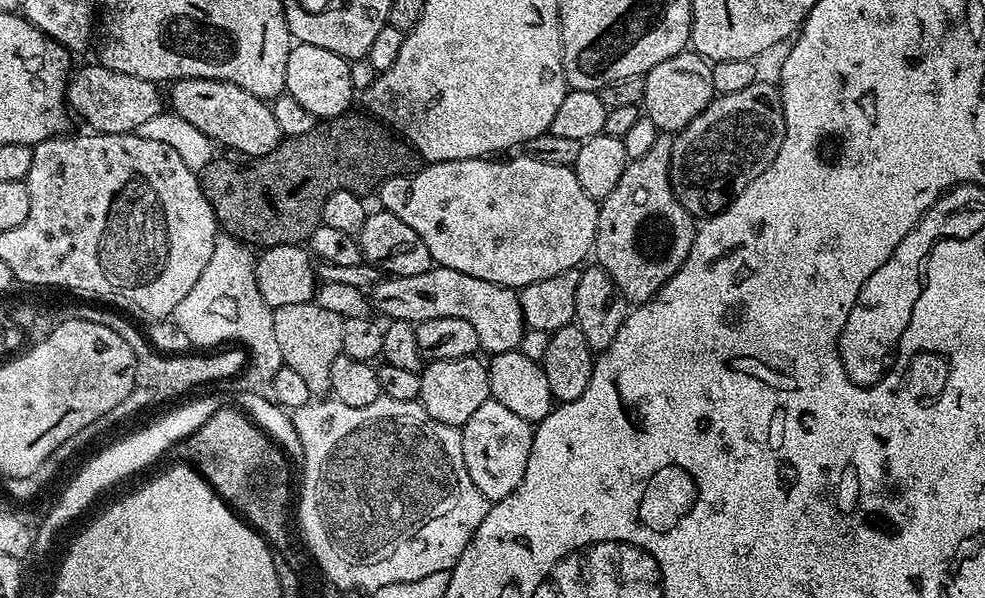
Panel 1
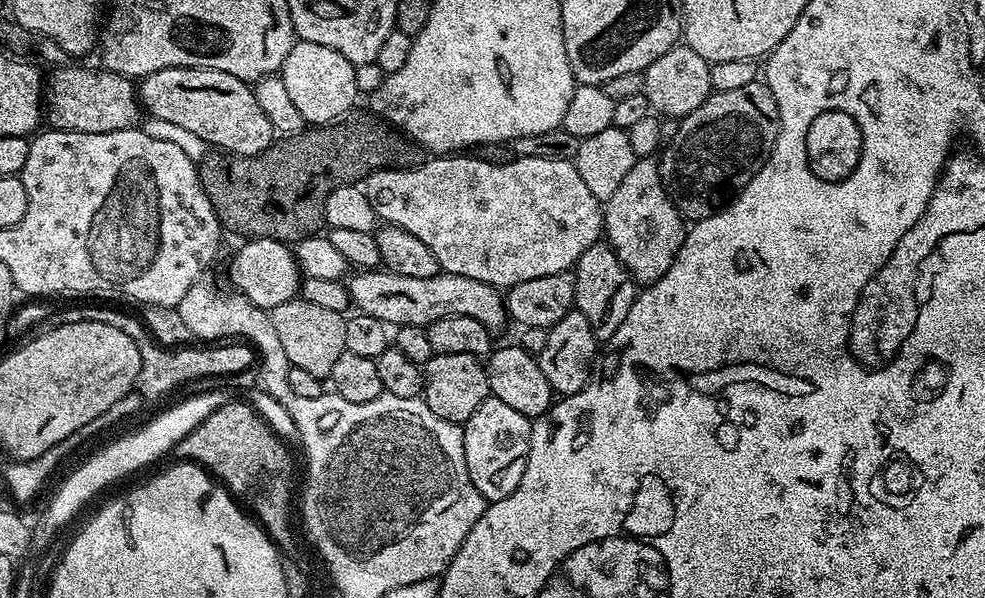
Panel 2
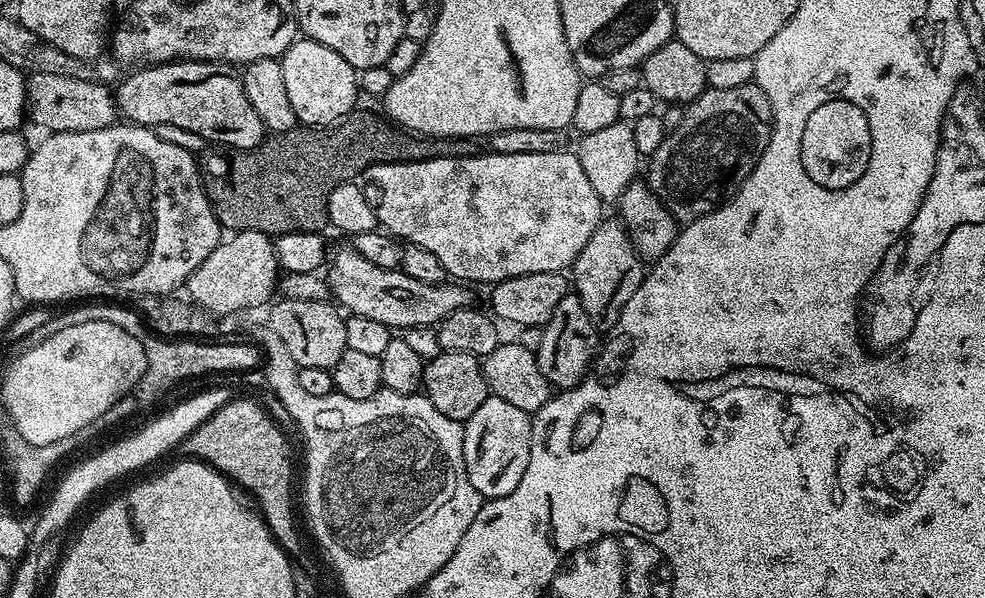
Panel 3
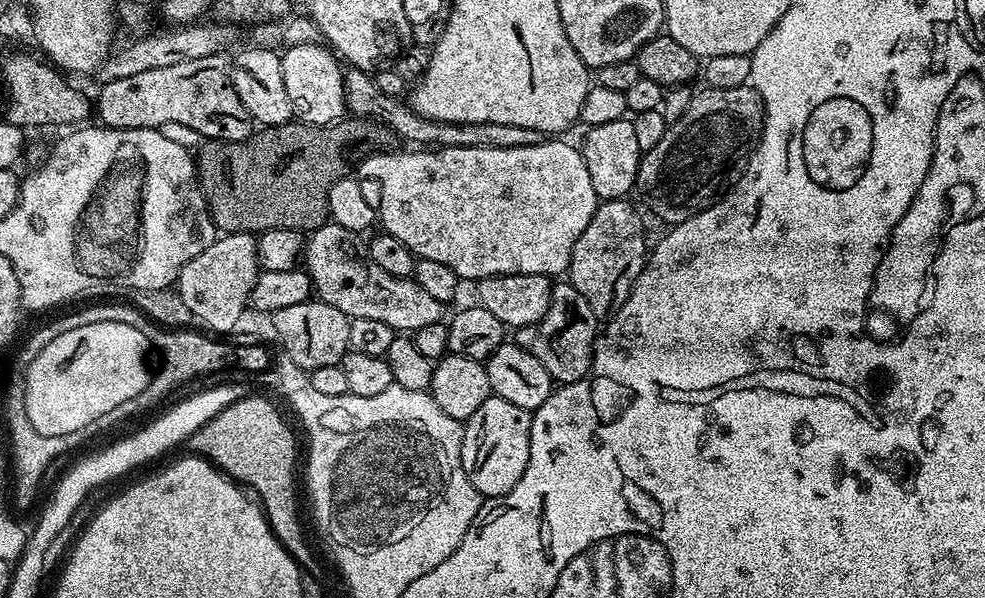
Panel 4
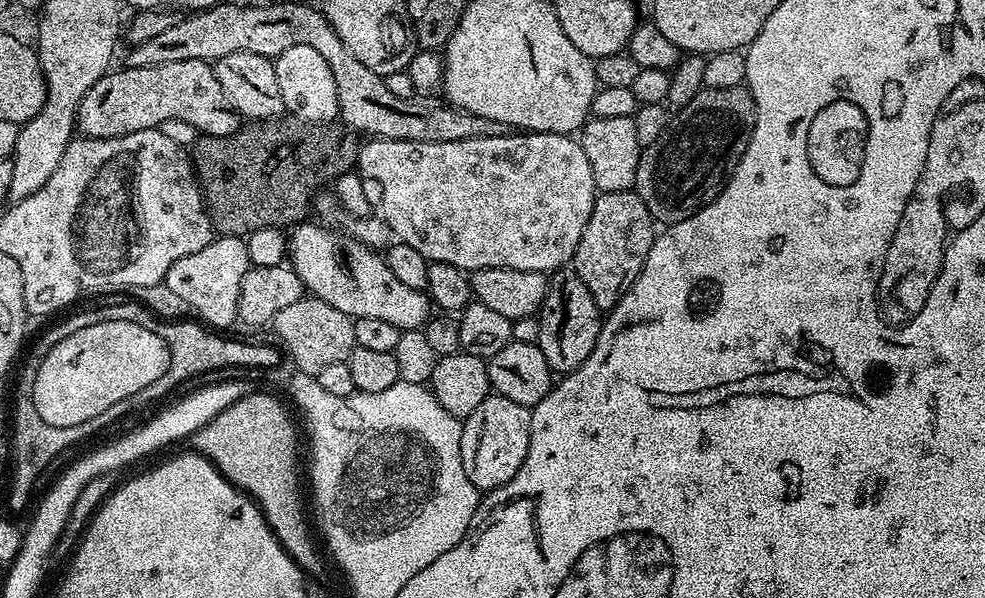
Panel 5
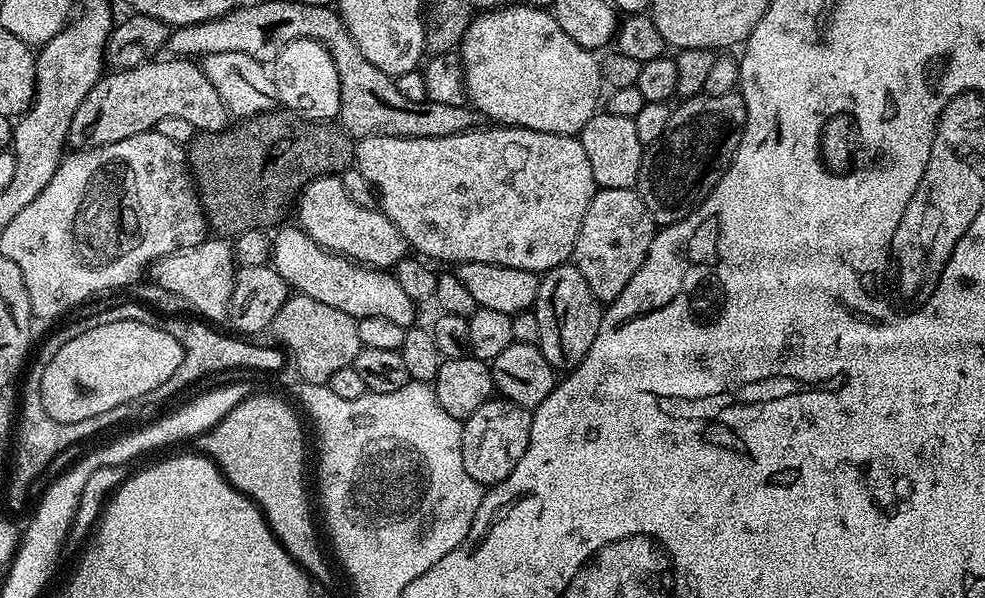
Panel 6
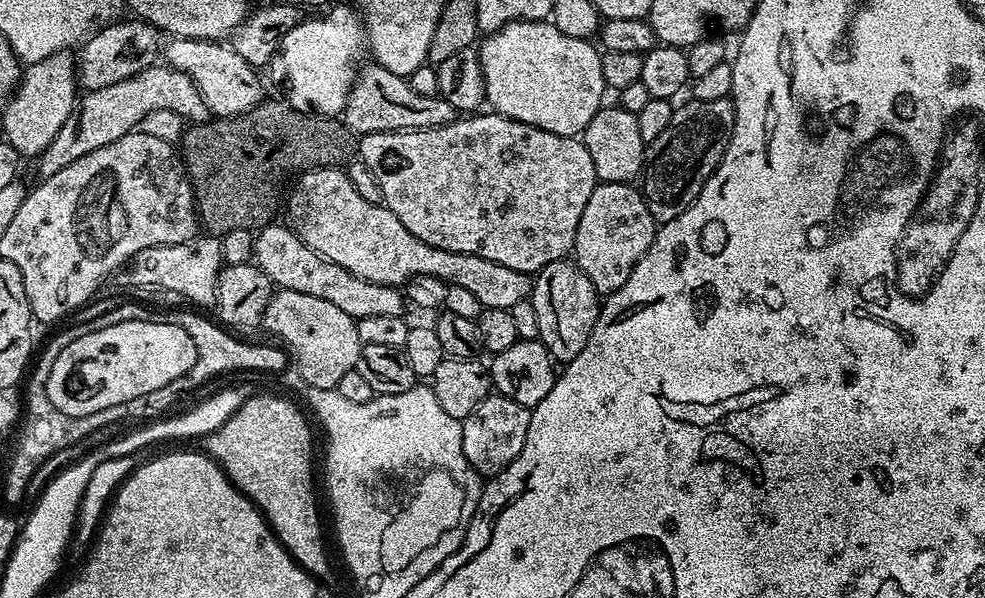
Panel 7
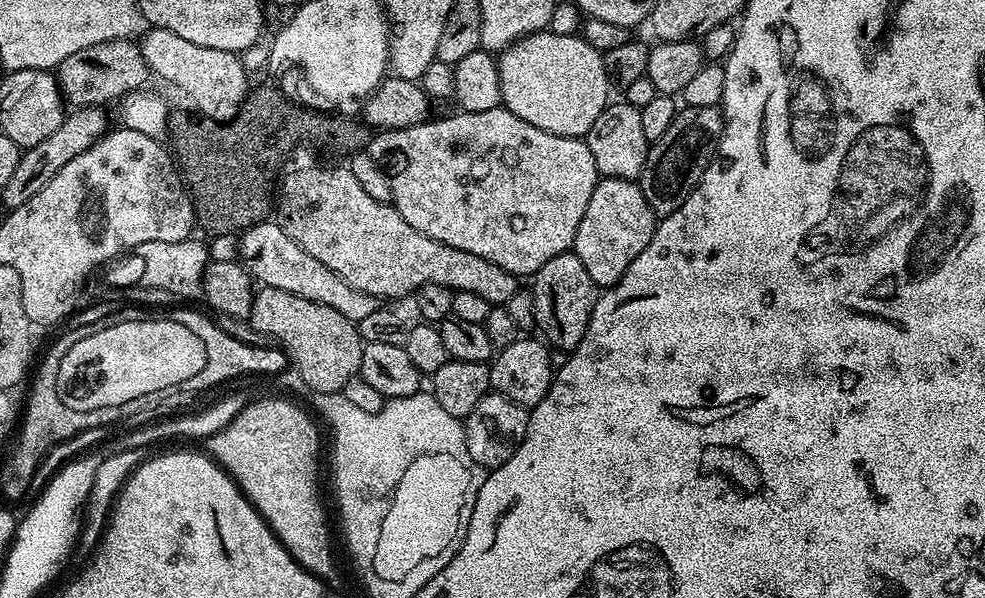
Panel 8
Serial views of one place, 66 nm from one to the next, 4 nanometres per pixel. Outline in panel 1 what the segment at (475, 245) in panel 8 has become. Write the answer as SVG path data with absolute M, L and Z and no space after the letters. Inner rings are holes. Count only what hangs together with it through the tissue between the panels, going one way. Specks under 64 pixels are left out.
M521 154L516 156L513 160L504 160L508 158L481 158L479 160L451 160L450 162L442 162L441 164L433 164L431 162L425 163L420 171L412 173L411 176L395 176L389 180L384 180L380 183L378 189L378 197L380 196L379 207L383 211L394 214L394 218L402 218L402 222L406 222L406 226L410 226L410 230L414 230L414 234L418 234L418 238L422 238L422 242L426 242L426 250L430 250L433 261L441 268L449 268L450 270L462 270L462 274L470 274L470 278L482 278L491 284L500 284L503 288L515 288L517 290L530 286L534 282L542 282L542 278L554 278L554 274L562 274L562 270L570 270L571 268L580 268L585 263L584 259L589 258L593 251L593 244L595 242L595 232L598 226L598 204L590 198L590 194L586 194L586 190L582 190L582 186L578 186L578 178L575 171L566 165L551 165L550 162L542 162L535 160L532 156Z

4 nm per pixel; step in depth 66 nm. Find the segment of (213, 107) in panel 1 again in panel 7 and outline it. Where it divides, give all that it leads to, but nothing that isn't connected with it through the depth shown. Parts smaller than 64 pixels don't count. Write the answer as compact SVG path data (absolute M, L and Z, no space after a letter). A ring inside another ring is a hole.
M153 66L144 68L138 74L114 86L102 86L102 90L85 91L76 101L76 108L62 122L62 130L54 134L54 142L35 157L37 177L53 176L58 170L66 170L70 162L78 162L90 150L102 150L110 142L118 142L126 133L139 129L142 118L150 110L174 110L185 122L203 122L209 119L210 113L198 86L192 79L171 66Z

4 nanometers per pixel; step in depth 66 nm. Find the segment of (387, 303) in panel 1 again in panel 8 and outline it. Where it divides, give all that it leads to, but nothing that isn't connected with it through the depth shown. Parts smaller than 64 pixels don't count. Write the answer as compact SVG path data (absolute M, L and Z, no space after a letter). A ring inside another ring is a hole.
M275 222L255 224L239 233L239 259L248 270L253 281L259 282L265 288L286 290L290 294L298 294L302 298L310 298L314 302L322 302L322 306L334 306L338 314L358 322L366 318L366 314L374 314L378 306L377 297L366 294L362 290L354 290L330 266L322 266L314 254L306 254L286 230L282 230Z

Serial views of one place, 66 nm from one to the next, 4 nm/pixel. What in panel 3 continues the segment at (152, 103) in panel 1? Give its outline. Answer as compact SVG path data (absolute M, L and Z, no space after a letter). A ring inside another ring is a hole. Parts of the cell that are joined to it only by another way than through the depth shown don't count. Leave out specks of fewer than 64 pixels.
M31 73L26 80L26 112L36 124L41 124L45 133L81 132L82 130L102 130L117 123L118 109L113 89L107 84L84 82L82 78L65 78L63 74Z

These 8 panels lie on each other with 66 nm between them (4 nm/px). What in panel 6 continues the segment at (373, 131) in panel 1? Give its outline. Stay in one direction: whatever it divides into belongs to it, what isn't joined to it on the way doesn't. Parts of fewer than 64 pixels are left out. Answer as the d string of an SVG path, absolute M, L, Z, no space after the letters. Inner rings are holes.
M267 112L243 117L217 132L200 132L192 137L186 151L209 229L226 238L237 238L250 230L268 230L268 222L274 222L282 214L300 184L308 184L320 176L342 174L350 166L350 136L339 123L306 124L288 114L269 116Z

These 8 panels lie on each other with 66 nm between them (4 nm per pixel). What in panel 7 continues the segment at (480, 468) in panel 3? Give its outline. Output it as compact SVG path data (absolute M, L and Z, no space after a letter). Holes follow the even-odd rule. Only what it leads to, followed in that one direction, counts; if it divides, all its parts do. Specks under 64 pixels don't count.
M490 394L462 421L462 450L466 454L466 462L474 466L481 477L497 476L518 454L522 454L522 442L526 442L526 430L532 417L529 409L518 402L499 394Z

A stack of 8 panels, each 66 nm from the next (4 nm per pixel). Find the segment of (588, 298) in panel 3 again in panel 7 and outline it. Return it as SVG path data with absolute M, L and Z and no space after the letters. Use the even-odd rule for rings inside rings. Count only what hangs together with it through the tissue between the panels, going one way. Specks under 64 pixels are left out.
M597 183L578 222L574 261L599 294L618 290L618 286L623 286L626 278L630 278L630 270L634 270L638 258L650 250L657 227L658 221L650 214L639 187Z

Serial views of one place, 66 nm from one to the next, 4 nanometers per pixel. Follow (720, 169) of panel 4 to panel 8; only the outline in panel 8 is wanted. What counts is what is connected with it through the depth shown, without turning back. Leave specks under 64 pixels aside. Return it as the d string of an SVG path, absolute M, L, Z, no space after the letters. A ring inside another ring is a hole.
M684 106L677 111L674 122L670 122L666 134L649 147L644 168L638 181L646 202L657 217L669 216L696 189L702 174L708 169L716 147L720 145L724 129L724 114L719 107Z

